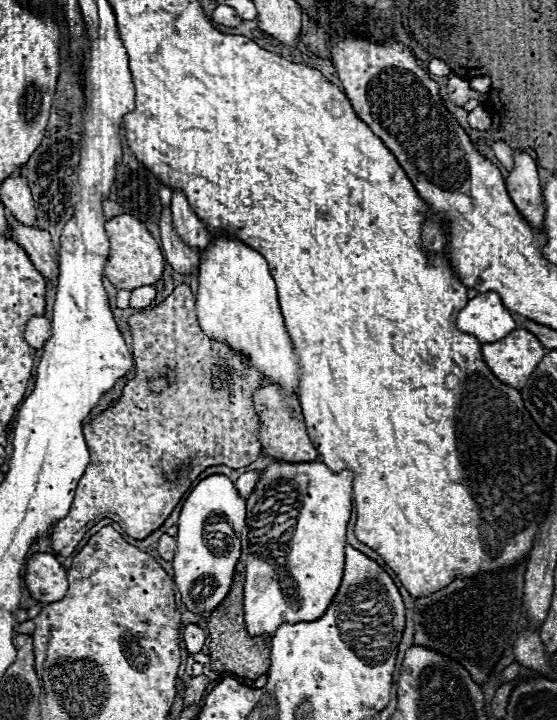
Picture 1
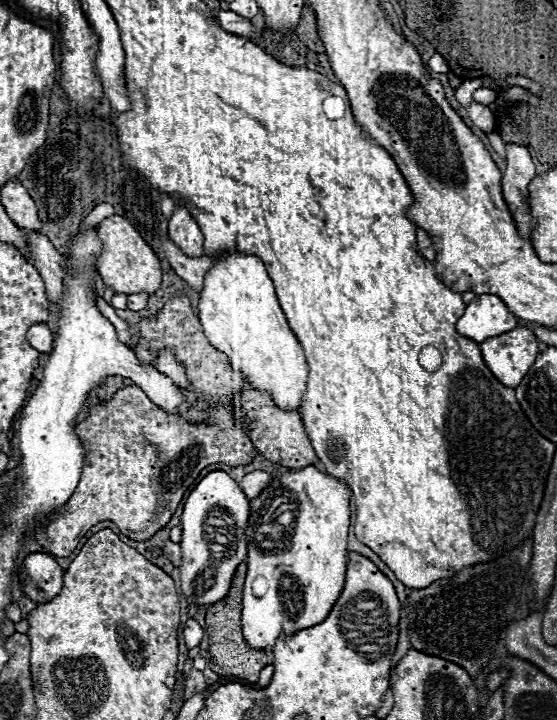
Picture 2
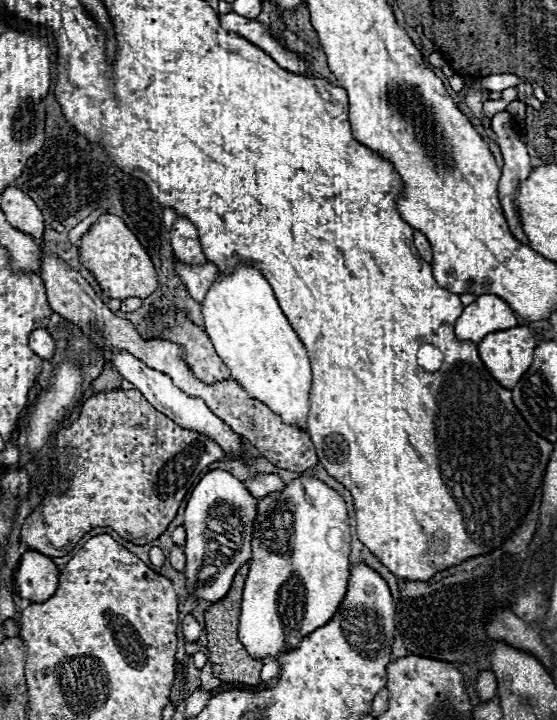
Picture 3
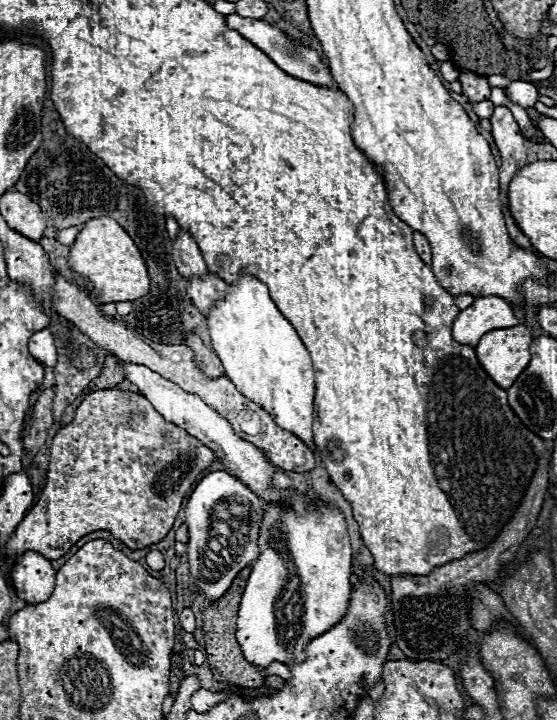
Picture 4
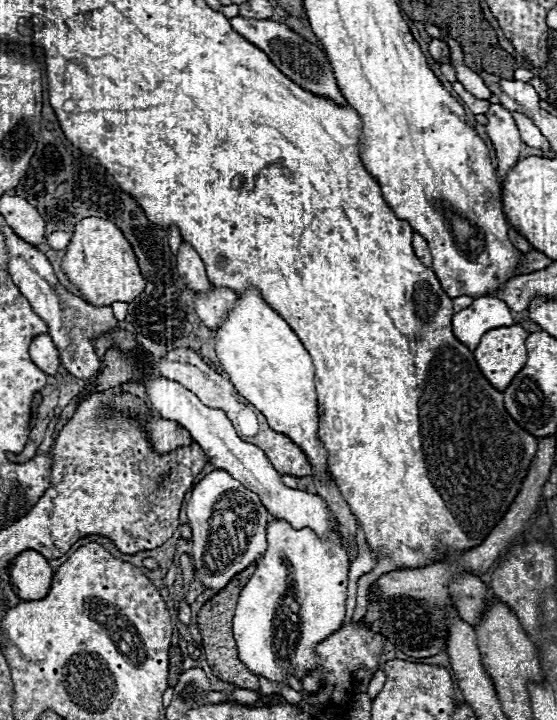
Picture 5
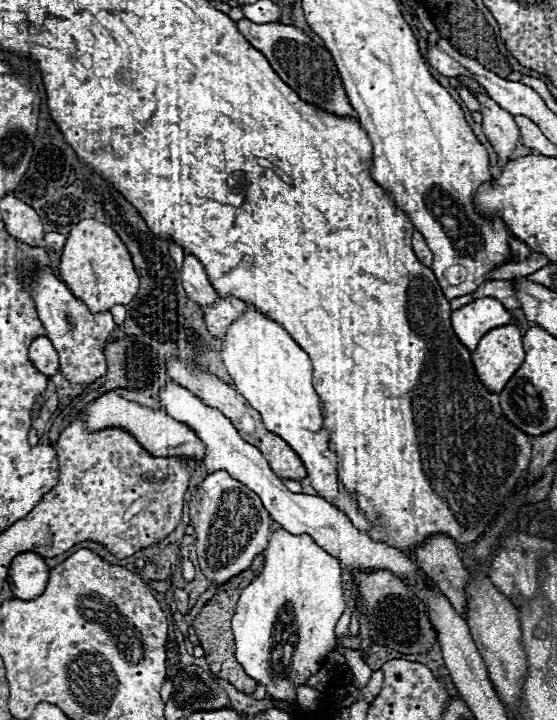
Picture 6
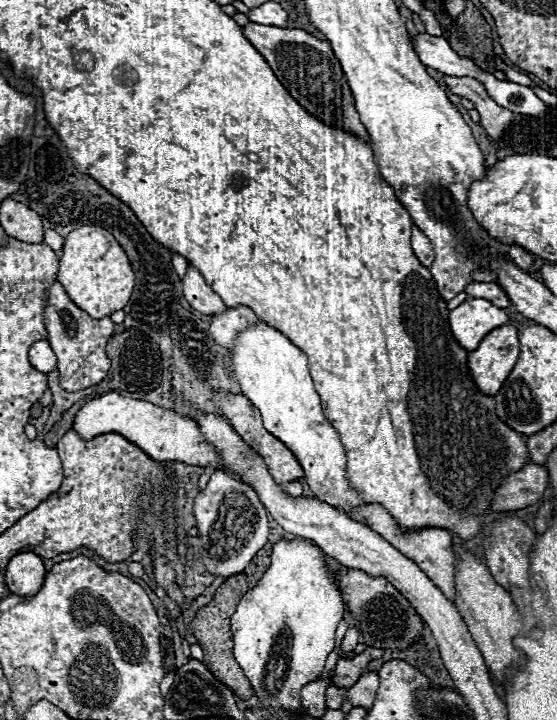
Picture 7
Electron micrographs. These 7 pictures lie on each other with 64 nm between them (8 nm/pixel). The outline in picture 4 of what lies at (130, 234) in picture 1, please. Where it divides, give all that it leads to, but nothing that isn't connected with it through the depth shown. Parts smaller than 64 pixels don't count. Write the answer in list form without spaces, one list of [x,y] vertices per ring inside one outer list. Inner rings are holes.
[[[108,216],[90,218],[82,224],[82,230],[78,232],[68,254],[68,266],[78,278],[84,280],[88,294],[98,304],[136,300],[148,294],[150,290],[150,278],[138,248],[126,234],[126,230],[114,218]]]

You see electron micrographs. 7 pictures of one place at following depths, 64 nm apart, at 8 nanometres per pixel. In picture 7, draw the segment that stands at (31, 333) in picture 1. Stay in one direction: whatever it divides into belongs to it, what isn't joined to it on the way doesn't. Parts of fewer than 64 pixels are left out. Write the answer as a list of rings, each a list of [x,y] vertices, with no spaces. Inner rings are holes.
[[[46,340],[34,342],[30,348],[30,364],[34,366],[34,370],[42,372],[42,374],[50,374],[56,370],[56,356],[50,348],[50,344]]]

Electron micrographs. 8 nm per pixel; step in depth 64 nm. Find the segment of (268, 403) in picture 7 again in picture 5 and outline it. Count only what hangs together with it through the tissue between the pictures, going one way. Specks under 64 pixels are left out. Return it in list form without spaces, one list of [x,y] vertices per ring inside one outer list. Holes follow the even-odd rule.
[[[248,290],[238,294],[238,306],[228,314],[226,322],[216,328],[216,354],[224,372],[236,390],[260,410],[268,422],[268,426],[284,436],[288,436],[308,458],[312,472],[316,478],[326,478],[330,474],[328,468],[328,452],[324,450],[318,438],[318,400],[314,390],[314,366],[310,354],[304,350],[298,336],[290,330],[290,326],[262,300],[258,290]],[[358,526],[358,532],[356,532],[356,538],[358,538],[358,544],[360,544],[360,556],[350,564],[348,602],[346,602],[346,614],[344,614],[342,626],[346,626],[346,624],[352,620],[352,614],[354,614],[354,608],[356,608],[356,584],[358,584],[358,578],[374,568],[372,556],[370,556],[370,552],[364,548],[364,530],[362,530],[360,526]]]

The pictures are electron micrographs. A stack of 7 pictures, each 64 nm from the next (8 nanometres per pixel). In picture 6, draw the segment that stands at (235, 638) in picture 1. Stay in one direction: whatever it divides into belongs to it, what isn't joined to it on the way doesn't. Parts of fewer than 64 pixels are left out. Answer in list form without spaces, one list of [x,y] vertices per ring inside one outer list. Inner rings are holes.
[[[244,570],[238,576],[224,582],[218,588],[218,592],[210,598],[210,602],[194,618],[194,630],[196,630],[196,636],[200,638],[200,644],[206,652],[206,662],[208,662],[212,674],[230,682],[238,692],[244,692],[244,694],[252,694],[256,690],[256,682],[242,670],[242,666],[234,658],[234,636],[232,636],[232,630],[230,630],[230,618],[236,610],[236,602],[240,598],[244,586],[248,586],[248,582],[252,582],[252,578],[254,578],[252,570]]]

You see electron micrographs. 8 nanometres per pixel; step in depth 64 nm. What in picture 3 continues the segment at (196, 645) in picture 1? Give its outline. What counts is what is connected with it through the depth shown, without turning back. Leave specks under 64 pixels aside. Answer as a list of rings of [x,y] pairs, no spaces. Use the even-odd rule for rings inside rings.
[[[186,614],[184,620],[182,620],[182,632],[184,632],[186,640],[196,642],[198,636],[200,636],[200,630],[202,630],[202,628],[200,628],[200,624],[196,622],[196,618],[194,618],[192,614]]]

